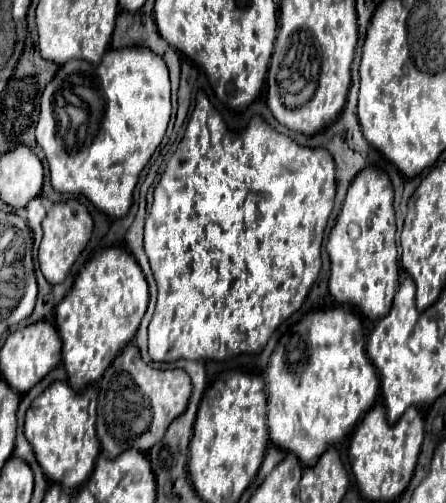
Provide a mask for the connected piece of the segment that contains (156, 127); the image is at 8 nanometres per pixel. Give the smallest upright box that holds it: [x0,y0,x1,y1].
[37,50,169,218]

